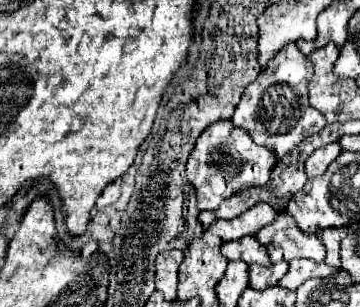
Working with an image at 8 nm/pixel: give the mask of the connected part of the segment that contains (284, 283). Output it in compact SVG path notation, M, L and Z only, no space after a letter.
M292 259L286 277L282 277L276 285L284 287L284 289L296 289L306 279L328 277L328 275L334 275L334 273L336 273L336 269L326 265L326 263L316 263L316 261L310 261L310 259Z

